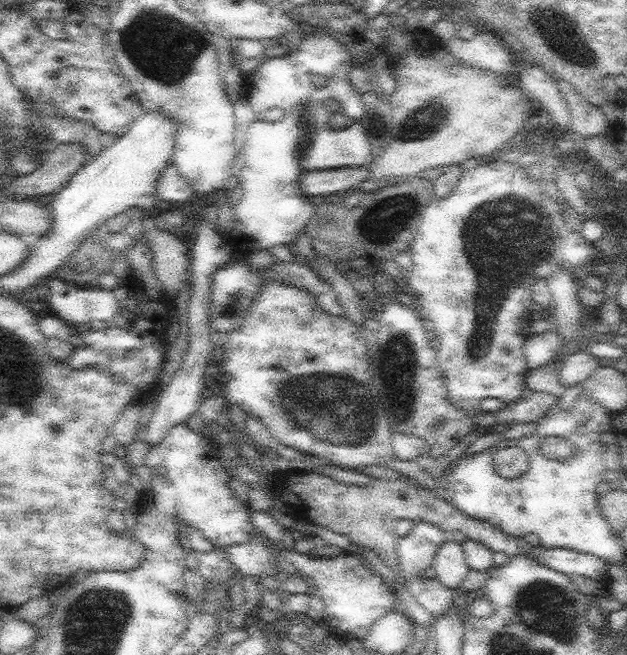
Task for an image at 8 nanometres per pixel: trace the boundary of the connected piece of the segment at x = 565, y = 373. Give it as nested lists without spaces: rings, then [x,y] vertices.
[[[588,350],[572,352],[571,355],[559,364],[560,382],[564,388],[581,384],[600,367],[600,359],[593,356]]]

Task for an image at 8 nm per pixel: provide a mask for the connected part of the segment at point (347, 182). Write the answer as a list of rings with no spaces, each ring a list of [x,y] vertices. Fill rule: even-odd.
[[[369,166],[344,167],[305,172],[301,177],[302,192],[308,197],[328,197],[338,192],[356,188],[360,182],[371,178]]]

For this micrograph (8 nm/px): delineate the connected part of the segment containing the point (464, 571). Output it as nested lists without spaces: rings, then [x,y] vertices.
[[[449,537],[437,552],[433,568],[436,571],[434,581],[440,582],[449,590],[459,588],[471,570],[463,544]]]

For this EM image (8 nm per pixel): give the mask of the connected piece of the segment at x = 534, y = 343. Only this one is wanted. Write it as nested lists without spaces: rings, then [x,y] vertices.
[[[551,328],[550,330],[534,334],[525,340],[524,354],[527,365],[534,370],[551,361],[559,350],[561,336]]]

